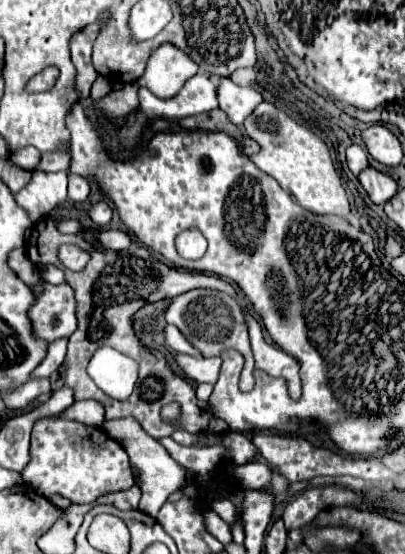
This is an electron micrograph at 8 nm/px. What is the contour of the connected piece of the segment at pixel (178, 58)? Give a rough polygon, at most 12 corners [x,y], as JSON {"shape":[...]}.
{"shape":[[164,42],[136,82],[158,98],[172,98],[198,66]]}

